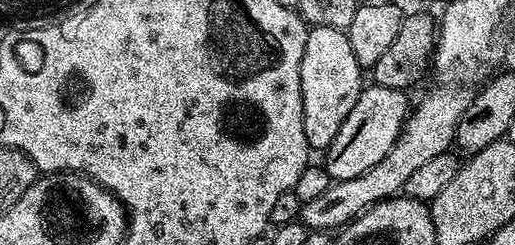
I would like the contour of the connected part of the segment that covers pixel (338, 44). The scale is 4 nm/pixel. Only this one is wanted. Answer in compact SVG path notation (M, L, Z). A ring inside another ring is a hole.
M316 25L308 32L305 55L301 59L301 99L305 139L312 150L325 151L337 139L341 123L345 123L349 111L353 111L353 103L363 93L363 76L365 70L357 63L344 30Z

